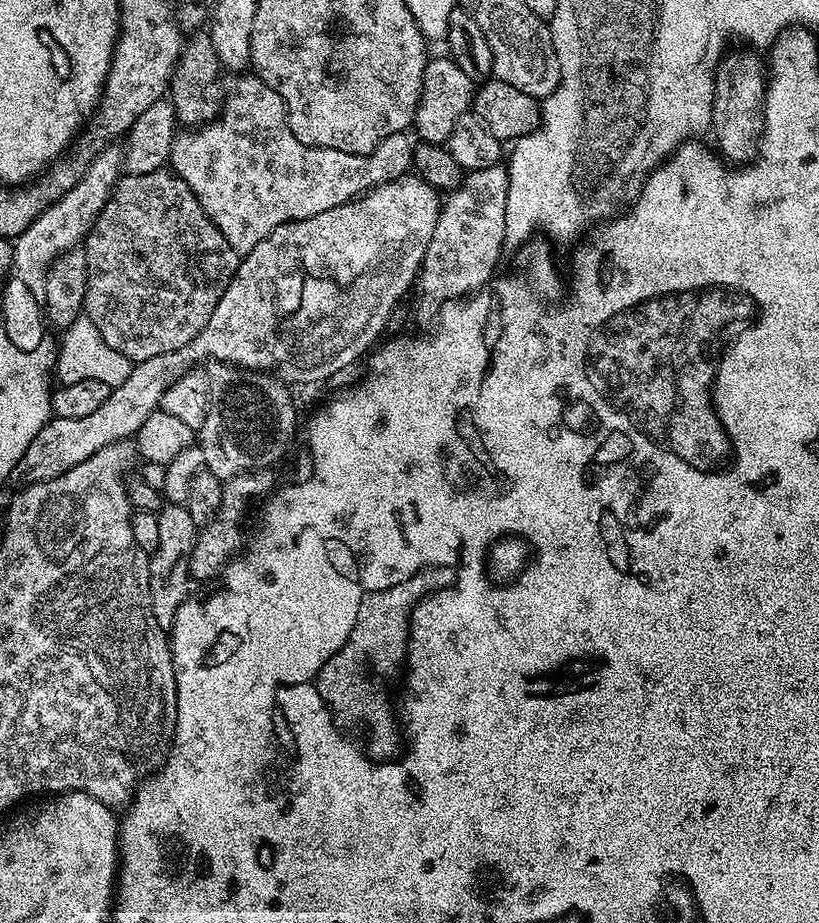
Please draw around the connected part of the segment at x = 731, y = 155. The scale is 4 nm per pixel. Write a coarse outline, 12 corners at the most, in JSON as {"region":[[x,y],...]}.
{"region":[[731,52],[716,67],[711,127],[729,165],[755,157],[766,72]]}

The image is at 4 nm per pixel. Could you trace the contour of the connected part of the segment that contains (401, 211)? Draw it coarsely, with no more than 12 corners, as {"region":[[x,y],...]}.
{"region":[[405,174],[243,253],[210,322],[49,419],[11,479],[131,441],[199,360],[338,375],[417,283],[442,196]]}

